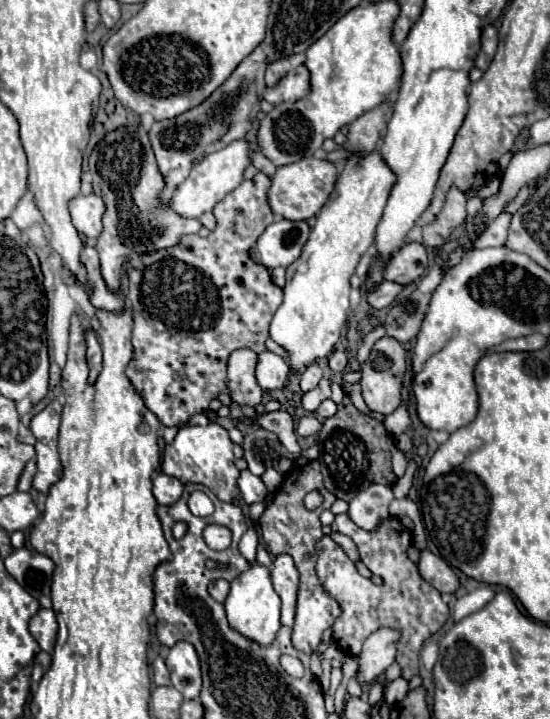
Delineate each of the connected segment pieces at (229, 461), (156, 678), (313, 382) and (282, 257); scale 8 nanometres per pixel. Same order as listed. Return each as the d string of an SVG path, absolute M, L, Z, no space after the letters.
M183 424L175 440L163 452L161 470L183 484L197 482L207 486L223 502L233 502L239 496L239 490L237 490L239 470L235 466L233 442L229 438L229 432L221 424L207 424L207 426Z
M157 658L157 660L153 662L153 682L155 682L157 686L169 686L169 684L171 684L171 682L169 682L169 670L167 670L163 658Z
M317 364L307 366L307 370L301 374L301 390L303 390L303 392L313 390L313 388L319 384L321 376L323 376L323 374L321 374L321 368L319 368Z
M273 222L251 248L251 258L269 270L277 266L287 268L301 256L309 234L311 230L307 222Z

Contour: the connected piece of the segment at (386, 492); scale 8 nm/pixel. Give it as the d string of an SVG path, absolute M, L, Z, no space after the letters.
M371 484L349 502L351 520L363 530L375 530L385 518L389 518L389 504L393 492L385 484Z

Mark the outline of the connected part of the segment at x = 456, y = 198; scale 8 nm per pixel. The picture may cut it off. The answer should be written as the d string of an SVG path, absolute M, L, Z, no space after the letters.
M451 188L447 192L445 206L441 214L423 226L423 244L429 248L441 248L455 230L459 230L465 220L467 220L467 210L465 210L465 194L457 188Z

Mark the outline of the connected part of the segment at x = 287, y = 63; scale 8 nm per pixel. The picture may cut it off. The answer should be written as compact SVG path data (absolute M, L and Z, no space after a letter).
M293 54L289 58L283 58L283 60L277 60L273 64L269 64L267 68L267 74L265 74L265 80L267 80L267 86L273 88L289 70L301 66L305 62L305 54Z

